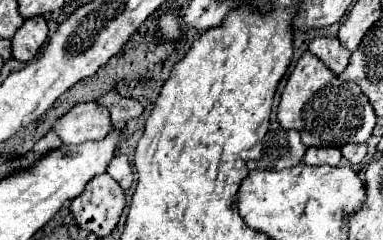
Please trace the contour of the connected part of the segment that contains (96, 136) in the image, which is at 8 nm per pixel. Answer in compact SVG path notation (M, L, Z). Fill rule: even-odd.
M85 102L73 106L63 118L59 118L53 130L59 134L63 144L83 144L87 140L101 140L111 132L113 124L109 110L97 102Z

